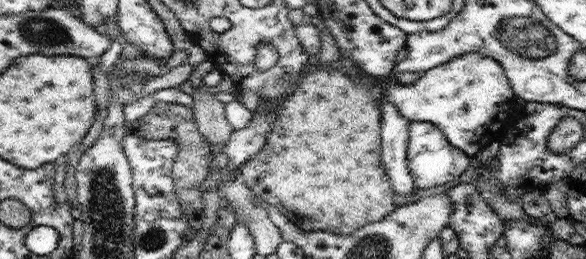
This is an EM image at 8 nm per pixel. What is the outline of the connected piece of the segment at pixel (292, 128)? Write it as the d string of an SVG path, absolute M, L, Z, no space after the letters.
M312 65L281 103L280 116L273 122L271 136L263 150L239 167L237 176L254 194L303 230L353 234L371 222L383 220L396 209L393 185L381 162L381 110L371 90L359 82L361 78L351 80L336 65L322 69Z

